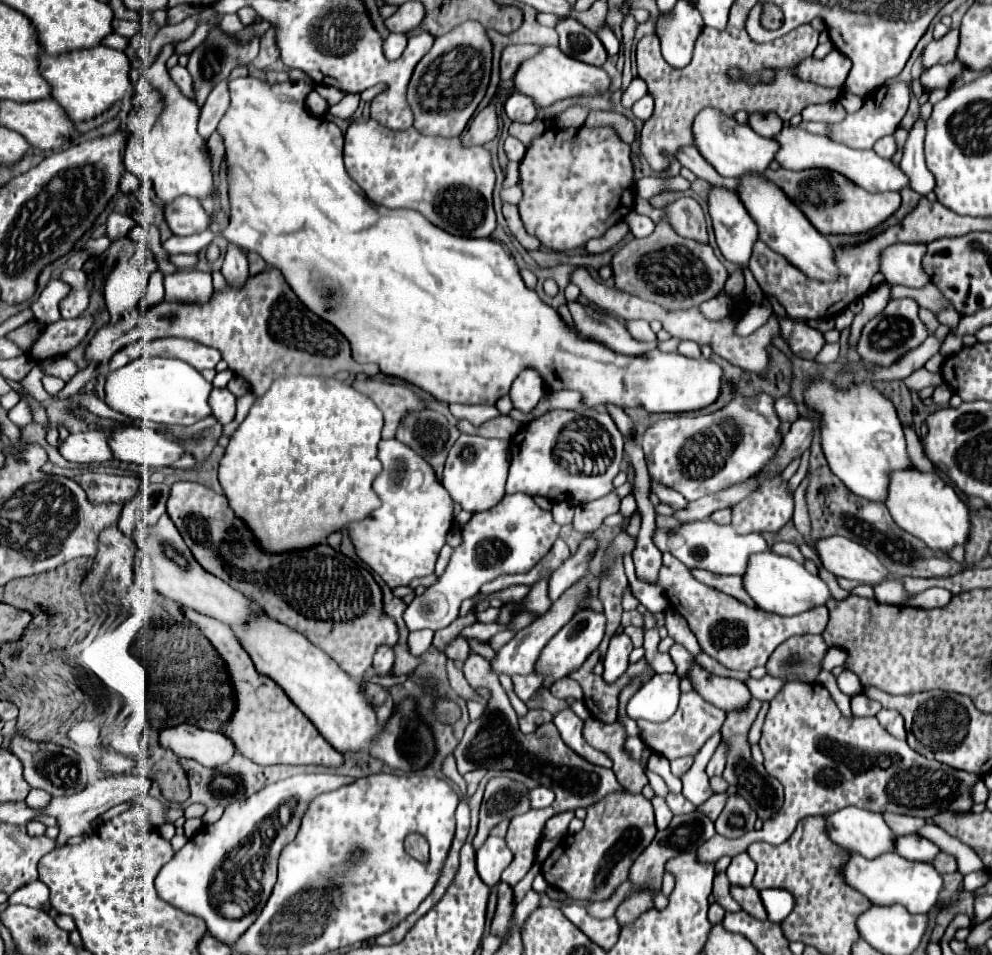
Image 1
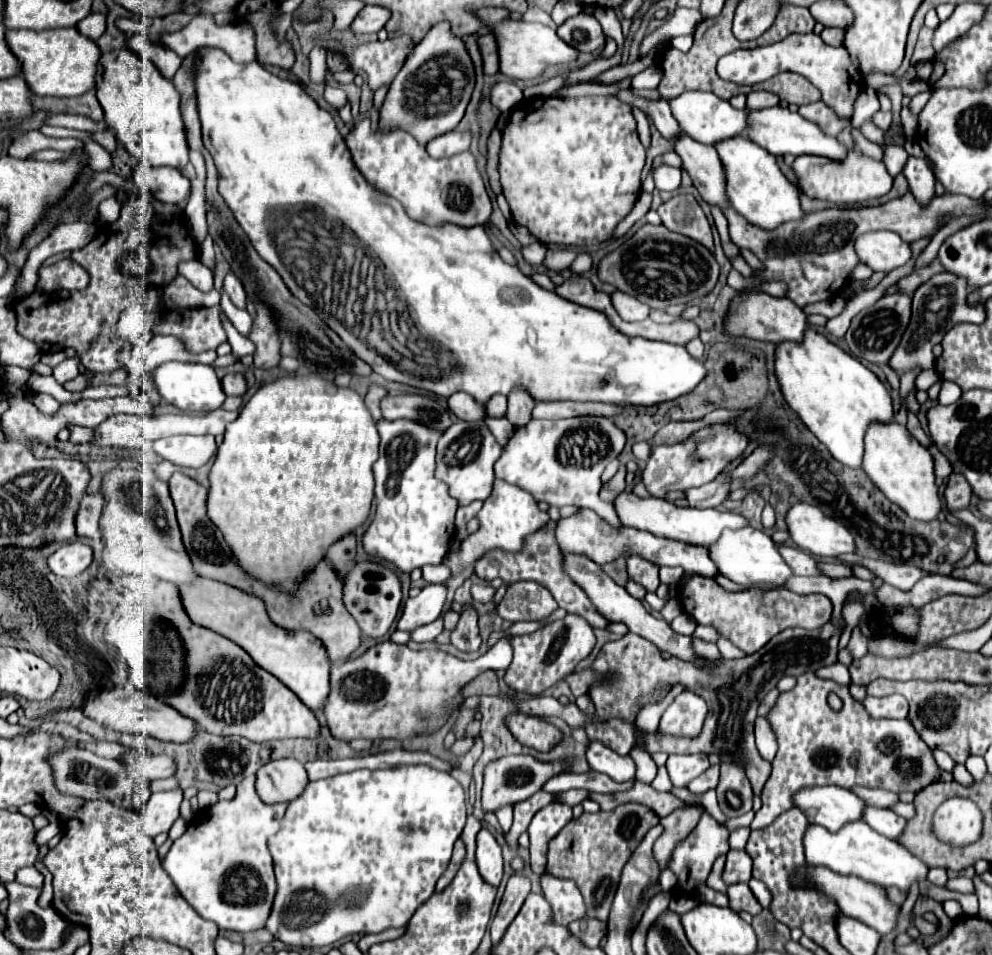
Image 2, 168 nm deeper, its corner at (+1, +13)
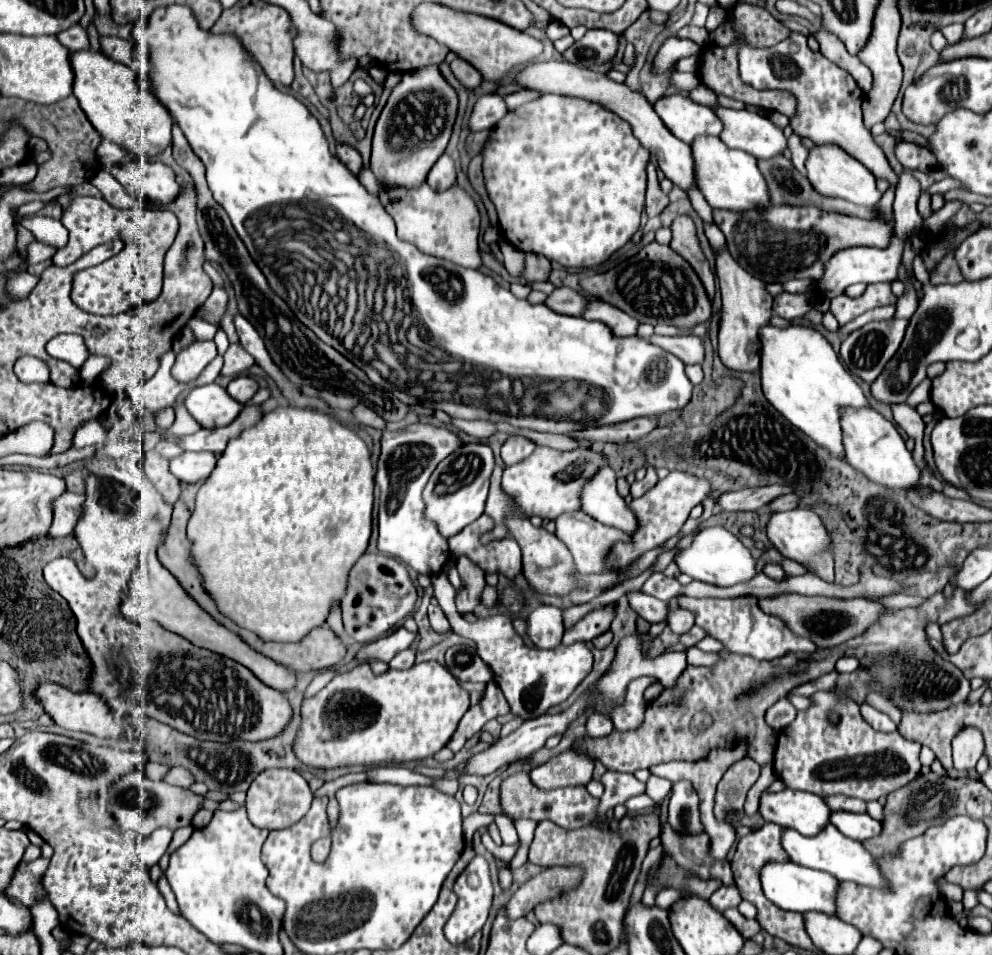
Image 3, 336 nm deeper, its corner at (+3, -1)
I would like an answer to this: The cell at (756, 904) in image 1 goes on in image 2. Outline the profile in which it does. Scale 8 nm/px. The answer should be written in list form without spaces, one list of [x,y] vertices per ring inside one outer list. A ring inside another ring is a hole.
[[[734,884],[728,888],[728,898],[730,898],[730,908],[734,912],[748,912],[752,916],[762,912],[762,906],[758,904],[758,900],[754,898],[754,894],[750,892],[748,884]]]

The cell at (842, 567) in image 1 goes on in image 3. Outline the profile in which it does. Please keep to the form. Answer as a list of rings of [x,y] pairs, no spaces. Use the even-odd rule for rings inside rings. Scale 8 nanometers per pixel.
[[[792,510],[792,512],[774,512],[768,522],[768,538],[776,546],[776,550],[790,560],[806,566],[810,572],[818,574],[822,580],[834,580],[834,552],[832,552],[832,538],[826,532],[822,520],[810,510]]]

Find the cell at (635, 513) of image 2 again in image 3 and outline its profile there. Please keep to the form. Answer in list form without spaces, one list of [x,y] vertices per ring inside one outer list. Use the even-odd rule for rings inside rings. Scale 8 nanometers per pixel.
[[[610,466],[602,468],[584,488],[582,512],[606,526],[620,528],[626,534],[634,534],[638,528],[636,516],[628,508],[624,498],[616,492],[616,474]]]

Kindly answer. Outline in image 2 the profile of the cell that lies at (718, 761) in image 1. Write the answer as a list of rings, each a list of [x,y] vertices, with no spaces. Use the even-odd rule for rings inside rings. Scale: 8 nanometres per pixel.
[[[694,754],[694,756],[670,756],[668,762],[668,774],[674,784],[674,788],[688,788],[688,784],[700,776],[708,766],[706,754]]]

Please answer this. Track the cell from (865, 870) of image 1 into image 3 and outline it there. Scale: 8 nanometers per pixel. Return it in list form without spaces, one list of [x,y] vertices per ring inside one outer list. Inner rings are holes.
[[[828,824],[828,828],[824,828],[824,832],[820,832],[818,836],[800,836],[800,832],[788,828],[784,830],[784,836],[782,836],[782,848],[790,854],[790,860],[794,864],[830,872],[840,882],[856,882],[862,886],[872,886],[872,888],[888,888],[888,880],[884,880],[878,860],[864,848],[864,844],[844,836],[832,824]]]

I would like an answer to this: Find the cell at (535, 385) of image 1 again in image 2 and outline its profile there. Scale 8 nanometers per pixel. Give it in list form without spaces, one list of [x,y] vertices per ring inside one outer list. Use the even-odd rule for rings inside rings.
[[[520,386],[508,394],[508,412],[506,418],[514,428],[522,428],[532,420],[532,408],[536,402]]]

